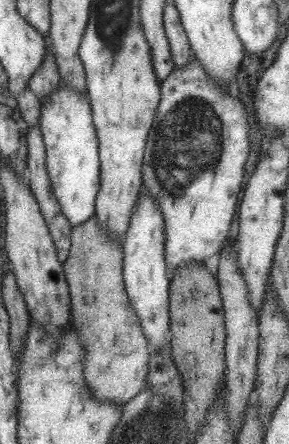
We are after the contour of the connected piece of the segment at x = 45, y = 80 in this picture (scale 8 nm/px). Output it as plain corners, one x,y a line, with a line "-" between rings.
48,33
42,34
42,37
47,42
47,52
44,60
42,60
42,64
40,64
40,68
36,68
36,72
30,76
27,84
28,88
34,92
36,98
41,103
46,96
50,96
50,92
56,92
58,90
58,84
61,82
54,54
49,48

